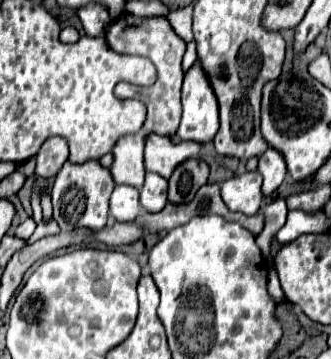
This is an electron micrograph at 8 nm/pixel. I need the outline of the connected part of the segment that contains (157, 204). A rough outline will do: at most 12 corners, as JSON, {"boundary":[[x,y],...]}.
{"boundary":[[149,172],[141,188],[145,212],[167,204],[167,180]]}

